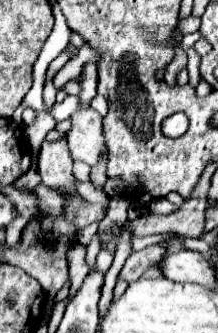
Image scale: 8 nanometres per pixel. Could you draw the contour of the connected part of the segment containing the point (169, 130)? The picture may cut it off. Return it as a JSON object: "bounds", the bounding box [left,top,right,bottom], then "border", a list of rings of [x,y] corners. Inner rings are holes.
{"bounds":[163,113,187,137],"border":[[[175,113],[163,121],[163,133],[167,137],[181,137],[187,131],[187,117],[183,113]]]}

